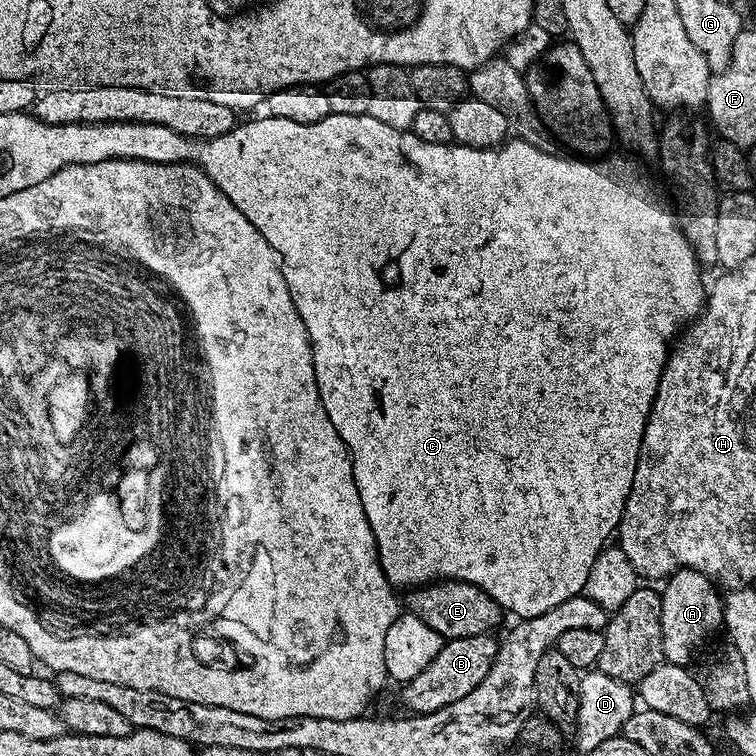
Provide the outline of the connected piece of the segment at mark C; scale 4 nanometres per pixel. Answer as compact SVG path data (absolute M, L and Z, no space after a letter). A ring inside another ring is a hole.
M332 114L322 118L322 122L309 124L290 122L290 118L269 116L251 119L245 124L244 121L237 123L235 128L231 128L218 138L201 143L197 147L200 149L197 150L195 159L199 167L208 173L214 186L218 186L218 190L222 190L222 194L226 194L226 198L230 198L230 202L234 202L234 206L238 206L238 210L242 210L242 214L250 218L250 226L254 226L254 230L258 230L258 234L262 234L266 242L270 242L272 249L280 256L280 269L286 278L290 298L294 298L294 306L310 338L314 374L318 378L318 394L322 394L322 406L326 406L326 414L330 414L330 418L336 421L338 434L342 442L346 442L352 455L352 477L358 486L358 498L362 502L362 510L366 510L370 530L374 532L376 553L388 583L397 589L412 590L417 586L438 580L470 582L486 590L486 594L490 594L490 598L494 598L494 602L498 602L505 613L513 612L516 618L546 614L546 610L554 610L554 606L581 595L585 591L587 578L590 576L595 560L599 558L600 553L620 527L624 503L632 493L638 450L656 397L660 375L663 374L664 364L668 361L670 345L677 339L682 326L695 321L706 303L706 280L704 284L703 278L700 277L702 265L696 259L690 242L686 242L682 234L677 213L669 205L668 209L656 197L651 182L643 180L639 170L634 165L628 164L624 156L609 155L608 164L593 162L588 158L567 160L564 156L555 156L554 153L548 152L547 147L539 148L519 138L509 138L494 148L468 148L464 144L455 142L451 144L422 142L422 138L409 135L405 129L386 126L386 122L378 122L378 118L370 115Z

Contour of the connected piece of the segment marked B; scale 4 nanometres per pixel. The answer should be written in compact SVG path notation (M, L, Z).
M489 634L486 636L471 636L470 638L454 638L444 640L442 650L438 650L438 655L422 674L415 678L410 678L402 685L404 692L404 704L409 713L419 714L421 712L433 712L442 710L442 706L450 706L450 702L458 702L458 698L466 698L486 674L494 666L494 658L498 654L500 645L497 637Z

